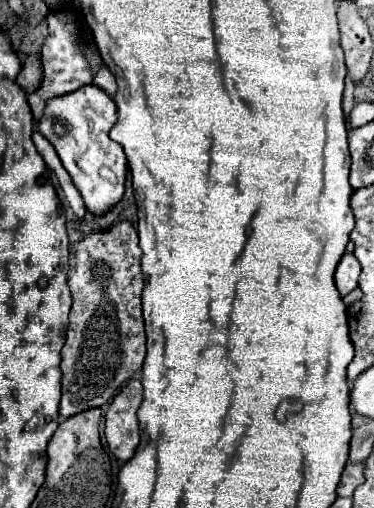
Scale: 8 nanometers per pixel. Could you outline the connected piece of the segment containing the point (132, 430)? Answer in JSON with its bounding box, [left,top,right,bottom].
[105,378,143,462]

